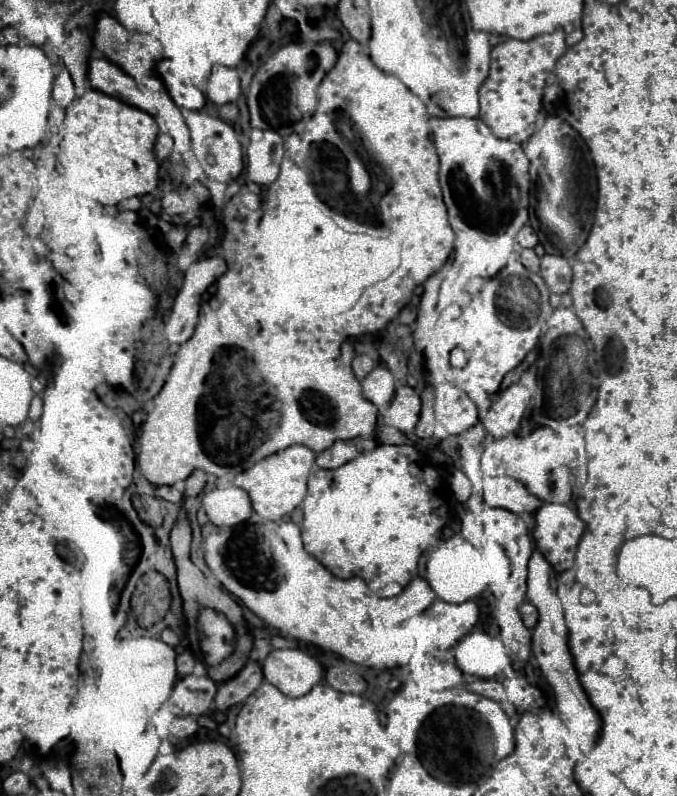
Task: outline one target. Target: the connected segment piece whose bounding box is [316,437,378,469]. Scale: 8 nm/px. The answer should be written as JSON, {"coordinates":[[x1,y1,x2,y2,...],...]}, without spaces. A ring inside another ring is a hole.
{"coordinates":[[348,439,348,441,338,441,334,443,330,449,318,453,318,465,324,469,336,469,342,467,344,463,348,463,350,459,358,457,360,453,372,451,374,447,378,447,376,439]]}

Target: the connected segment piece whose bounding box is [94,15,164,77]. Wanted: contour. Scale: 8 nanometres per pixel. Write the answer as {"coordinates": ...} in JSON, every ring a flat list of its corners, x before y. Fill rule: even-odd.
{"coordinates":[[100,15,98,19,94,45,132,77,138,77,140,73,152,73,154,63,164,57,162,43,158,43,154,35,130,33,108,15]]}

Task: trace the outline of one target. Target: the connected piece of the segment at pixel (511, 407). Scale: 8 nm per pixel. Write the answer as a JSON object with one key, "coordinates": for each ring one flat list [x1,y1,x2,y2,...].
{"coordinates":[[512,383,504,393,496,395,488,415,484,417,484,425,488,433,496,439,502,439,514,433,520,427,520,421,530,405,532,393,522,383]]}

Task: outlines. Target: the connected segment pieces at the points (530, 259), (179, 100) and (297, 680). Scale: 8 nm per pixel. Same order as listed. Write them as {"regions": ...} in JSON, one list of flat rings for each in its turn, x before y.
{"regions":[[[524,249,522,253,520,253,520,263,528,269,528,271,538,271,538,267,540,267,540,259,536,257,536,253,532,251,532,249]],[[192,81,190,87,166,87,166,91,172,97,172,101,184,109,200,109,206,101,204,93]],[[272,649,262,663,262,673,268,683,274,683,288,697,308,693,322,679,318,661,298,649]]]}

